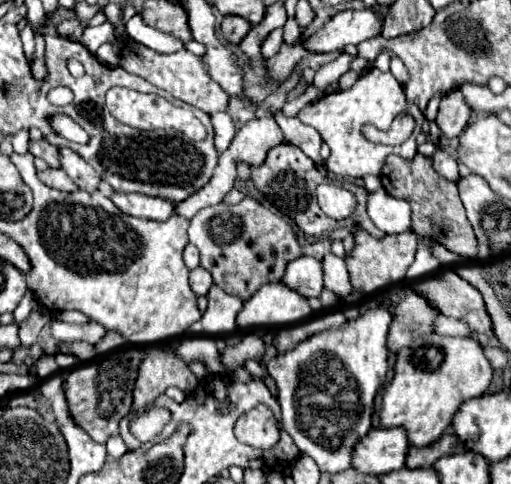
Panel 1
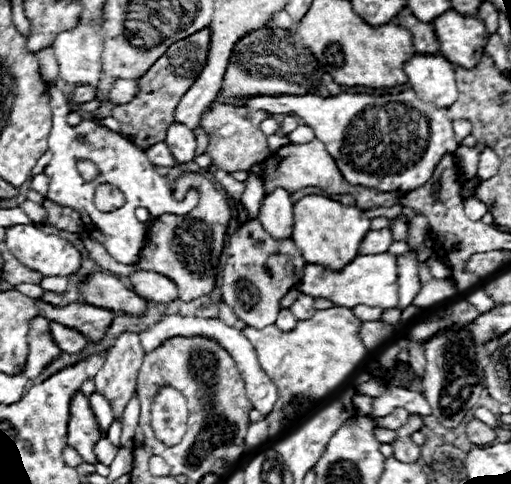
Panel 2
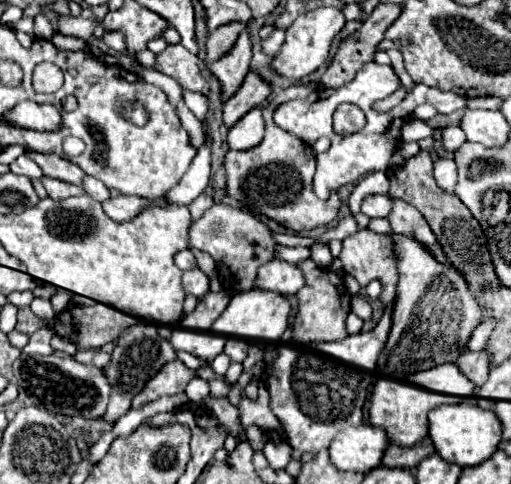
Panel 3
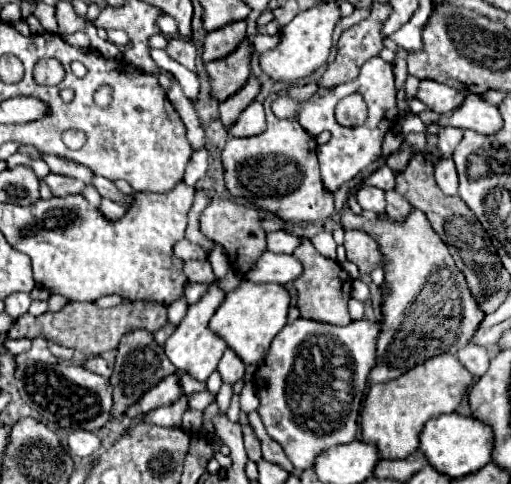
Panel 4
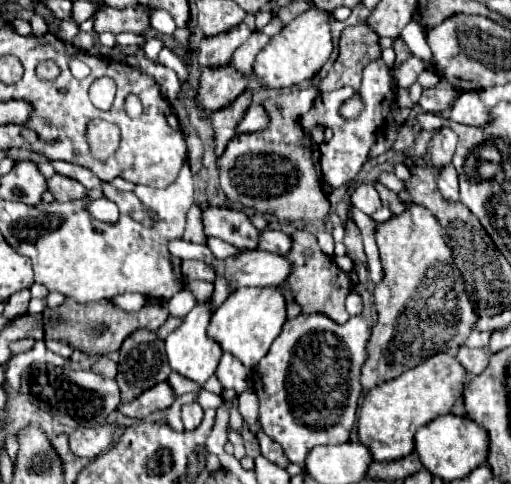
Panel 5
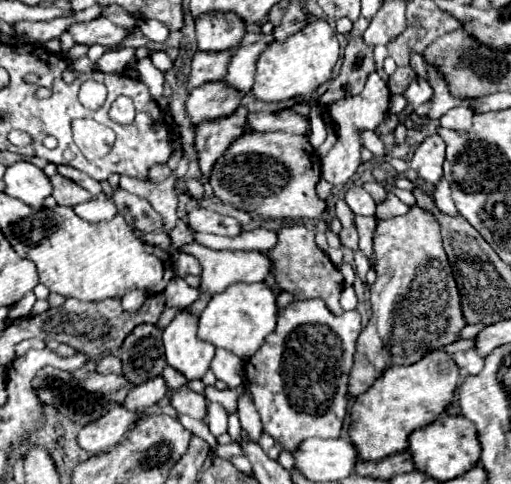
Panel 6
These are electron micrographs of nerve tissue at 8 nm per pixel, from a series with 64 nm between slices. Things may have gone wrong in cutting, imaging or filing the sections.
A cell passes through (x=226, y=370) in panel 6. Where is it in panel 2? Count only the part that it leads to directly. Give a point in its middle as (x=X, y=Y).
(x=379, y=240)

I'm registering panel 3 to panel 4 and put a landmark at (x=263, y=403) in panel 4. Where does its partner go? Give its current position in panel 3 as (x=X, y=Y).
(x=267, y=388)

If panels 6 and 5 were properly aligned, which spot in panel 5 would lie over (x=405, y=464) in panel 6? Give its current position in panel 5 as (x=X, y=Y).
(x=408, y=466)

